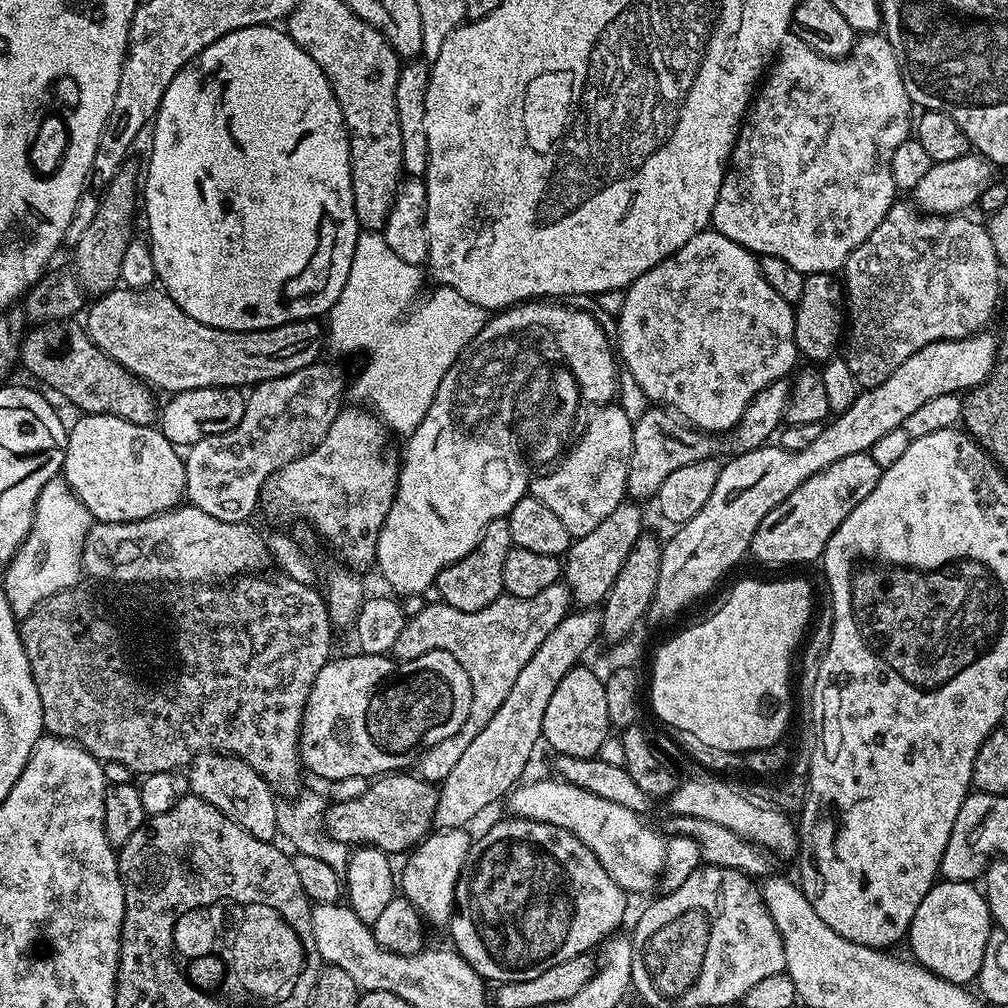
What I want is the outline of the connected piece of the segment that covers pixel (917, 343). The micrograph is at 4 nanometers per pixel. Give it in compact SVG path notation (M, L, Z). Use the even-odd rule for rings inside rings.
M907 203L893 204L892 209L886 214L886 218L882 218L878 230L874 230L874 234L870 234L870 238L866 238L866 242L862 242L862 246L858 246L858 250L854 250L850 254L850 258L844 263L842 269L842 283L846 289L846 348L848 344L846 359L850 373L861 389L873 388L886 382L886 378L890 378L890 374L894 374L894 370L898 370L898 366L902 366L902 362L906 362L906 358L910 358L910 354L918 354L918 350L922 350L922 346L930 346L939 340L961 340L967 336L975 336L987 325L984 323L995 314L996 303L1000 300L1002 265L996 256L994 242L990 238L987 227L983 223L979 224L976 220L967 220L969 217L964 214L929 216L921 212L915 203Z

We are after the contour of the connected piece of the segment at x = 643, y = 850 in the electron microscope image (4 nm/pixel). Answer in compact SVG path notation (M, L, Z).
M551 778L552 780L532 780L521 783L512 789L506 797L506 805L513 817L518 820L533 820L534 822L546 822L558 826L562 830L570 830L584 843L588 849L602 862L606 874L614 878L614 882L625 893L648 892L659 885L664 870L666 858L666 840L659 831L655 832L650 825L644 824L645 817L634 810L626 810L626 806L618 806L618 802L606 802L606 798L598 798L598 794L590 794L573 784L567 784L565 780Z

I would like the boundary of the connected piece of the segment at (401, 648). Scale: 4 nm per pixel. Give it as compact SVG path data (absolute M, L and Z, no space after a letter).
M561 582L546 586L546 590L542 590L542 594L534 594L534 598L502 594L490 602L490 606L473 612L454 610L454 606L443 602L435 603L405 619L404 629L390 652L397 660L413 660L430 650L446 650L446 654L454 654L458 666L462 666L462 670L466 670L466 678L470 678L472 701L470 714L466 714L466 722L462 722L462 730L450 738L442 738L442 742L430 746L418 757L418 775L439 785L446 774L454 770L466 746L470 746L470 742L482 734L486 722L494 718L498 706L506 702L506 694L510 694L522 666L534 658L534 650L546 642L546 634L550 634L554 626L561 624L574 601L568 585Z

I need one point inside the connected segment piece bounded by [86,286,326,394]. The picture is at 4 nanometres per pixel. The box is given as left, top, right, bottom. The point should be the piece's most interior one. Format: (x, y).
(143, 330)

